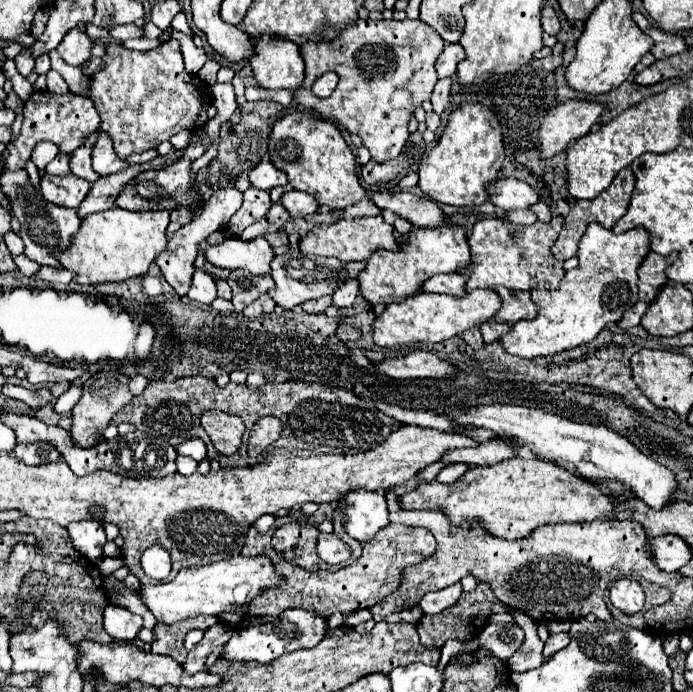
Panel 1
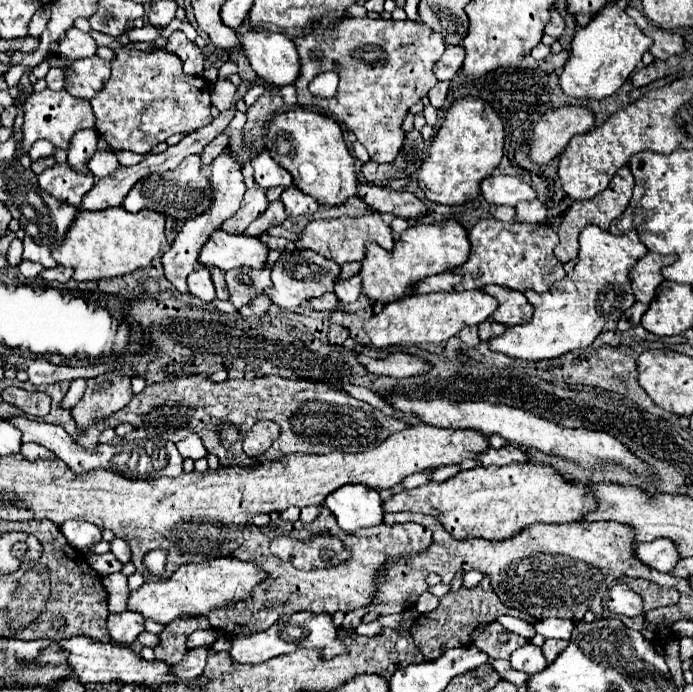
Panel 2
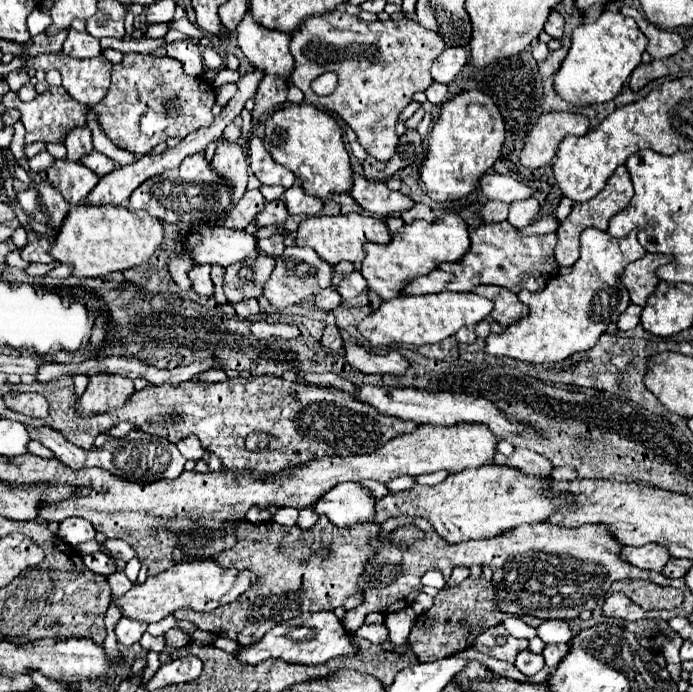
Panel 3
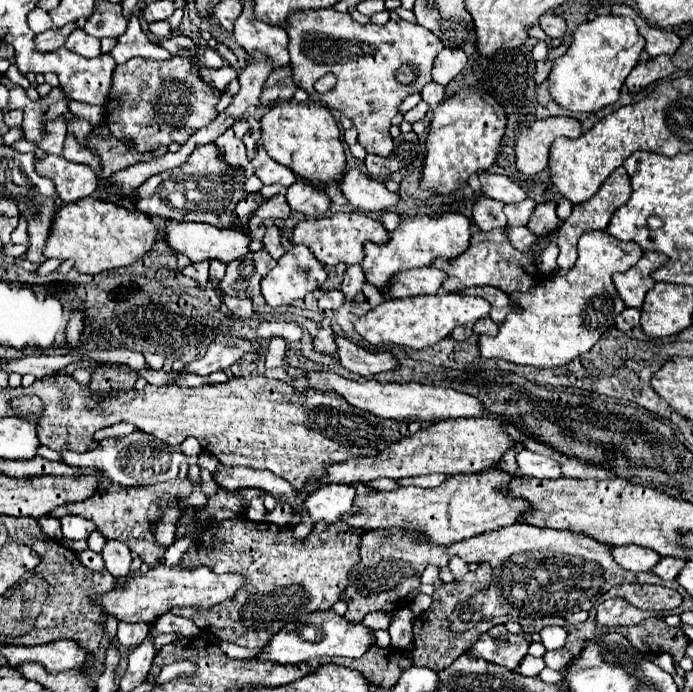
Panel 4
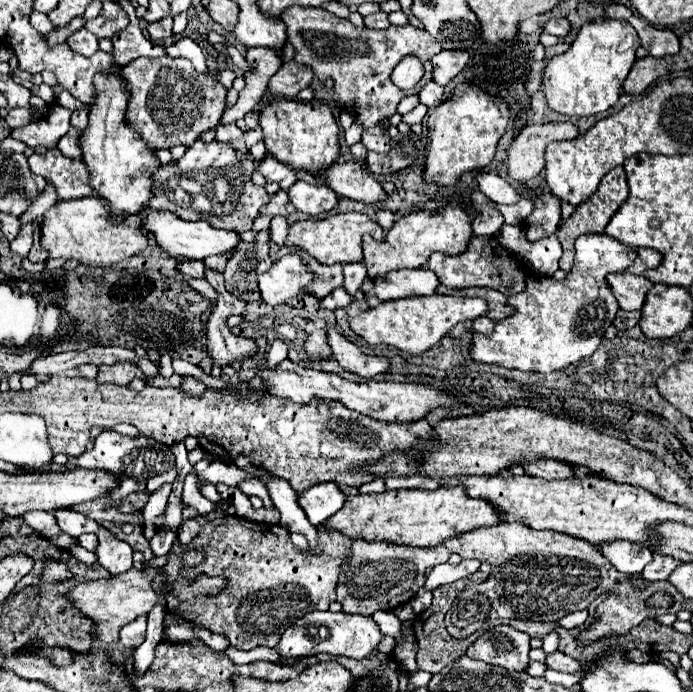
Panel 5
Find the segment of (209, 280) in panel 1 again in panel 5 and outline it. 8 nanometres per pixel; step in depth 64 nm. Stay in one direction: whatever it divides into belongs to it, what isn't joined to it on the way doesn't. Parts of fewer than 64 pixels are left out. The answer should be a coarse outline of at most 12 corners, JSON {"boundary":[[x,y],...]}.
{"boundary":[[184,260],[176,266],[184,276],[204,278],[206,266],[198,260]]}

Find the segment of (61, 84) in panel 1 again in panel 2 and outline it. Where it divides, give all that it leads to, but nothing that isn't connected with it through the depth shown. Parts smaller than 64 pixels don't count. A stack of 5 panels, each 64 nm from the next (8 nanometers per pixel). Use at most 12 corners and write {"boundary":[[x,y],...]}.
{"boundary":[[50,68],[46,82],[50,90],[64,88],[64,72]]}

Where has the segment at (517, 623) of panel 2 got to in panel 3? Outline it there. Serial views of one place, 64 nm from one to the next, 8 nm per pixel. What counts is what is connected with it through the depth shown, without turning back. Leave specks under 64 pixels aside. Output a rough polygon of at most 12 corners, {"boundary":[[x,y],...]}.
{"boundary":[[511,616],[502,624],[516,638],[530,640],[536,629],[520,617]]}

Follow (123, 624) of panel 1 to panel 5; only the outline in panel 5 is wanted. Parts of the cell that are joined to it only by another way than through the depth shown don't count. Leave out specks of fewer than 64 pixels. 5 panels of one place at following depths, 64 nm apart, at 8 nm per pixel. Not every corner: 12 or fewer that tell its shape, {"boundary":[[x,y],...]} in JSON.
{"boundary":[[146,616],[120,630],[124,648],[138,648],[146,638]]}

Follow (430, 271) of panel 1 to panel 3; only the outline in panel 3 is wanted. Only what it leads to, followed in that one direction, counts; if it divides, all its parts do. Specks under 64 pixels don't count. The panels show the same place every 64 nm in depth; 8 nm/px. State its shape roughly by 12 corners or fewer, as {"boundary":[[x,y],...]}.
{"boundary":[[458,214],[414,220],[364,244],[362,276],[382,300],[470,248]]}

